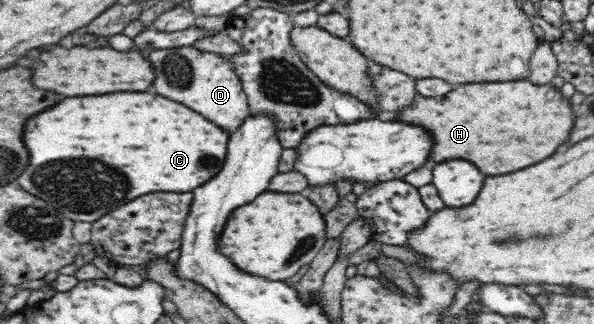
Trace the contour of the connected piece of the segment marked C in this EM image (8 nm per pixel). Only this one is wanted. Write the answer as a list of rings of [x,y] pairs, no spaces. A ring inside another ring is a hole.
[[[120,91],[110,95],[66,97],[48,111],[32,115],[24,125],[24,149],[28,149],[28,167],[16,179],[24,191],[54,207],[67,219],[94,224],[110,211],[146,193],[176,191],[176,181],[192,191],[212,179],[226,155],[230,135],[194,113],[192,109],[152,93]],[[88,171],[88,187],[78,187]]]

